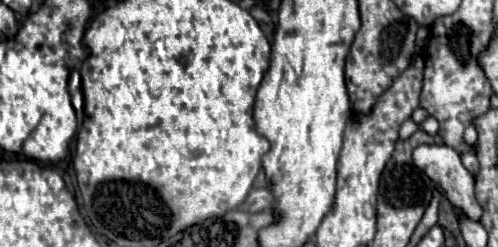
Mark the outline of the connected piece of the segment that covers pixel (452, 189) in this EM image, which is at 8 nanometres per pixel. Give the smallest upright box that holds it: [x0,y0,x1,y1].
[412,144,482,220]

